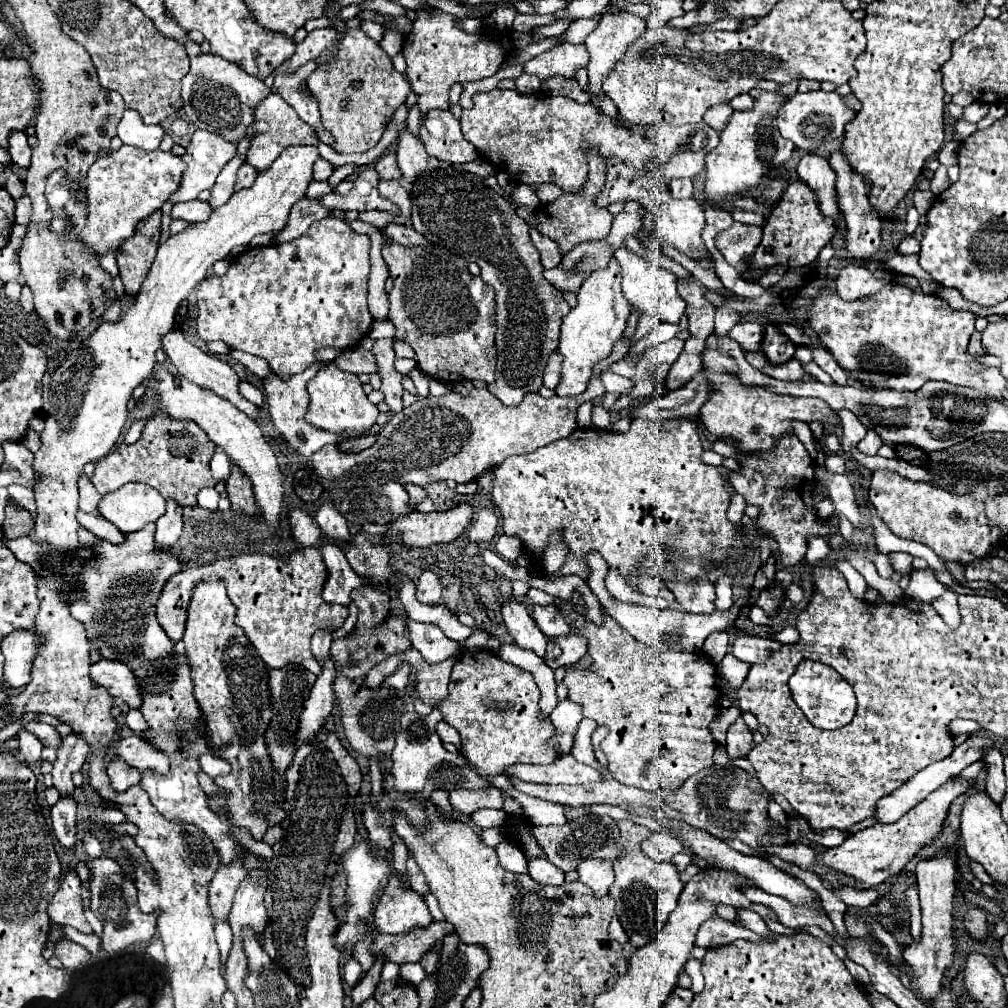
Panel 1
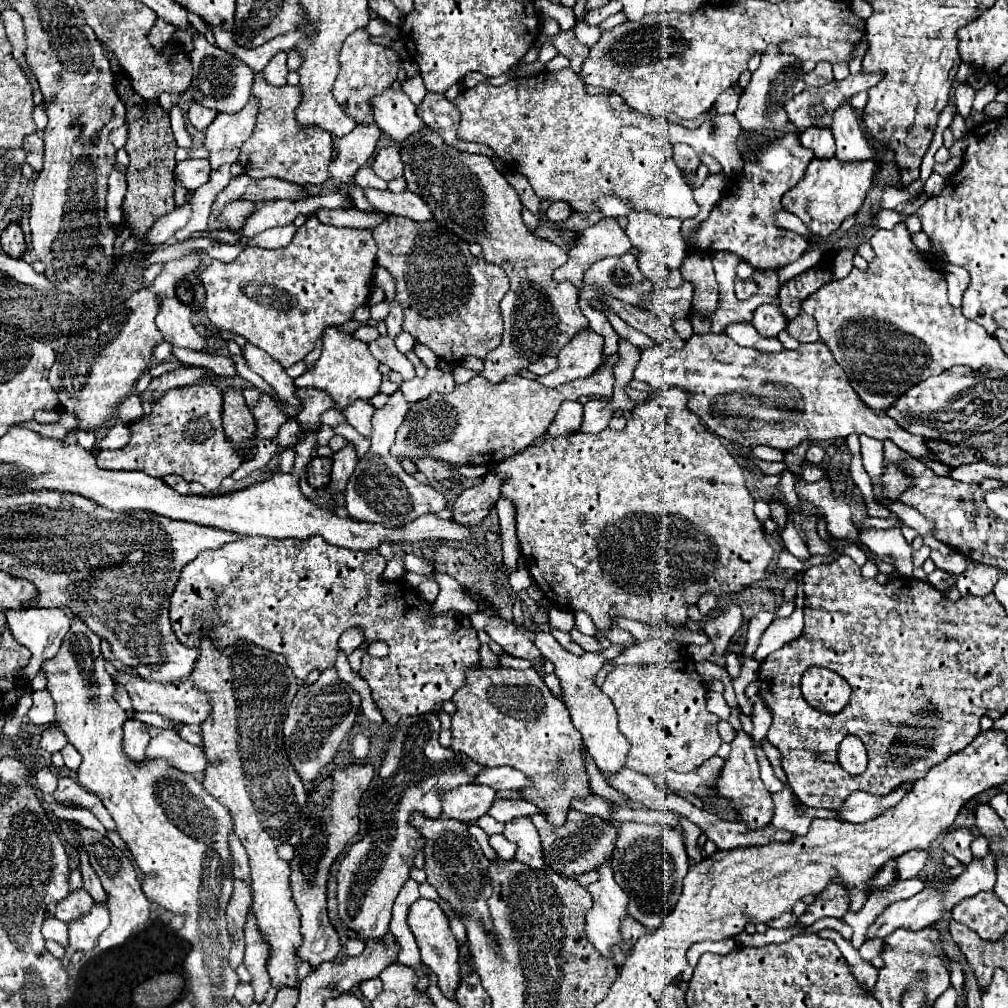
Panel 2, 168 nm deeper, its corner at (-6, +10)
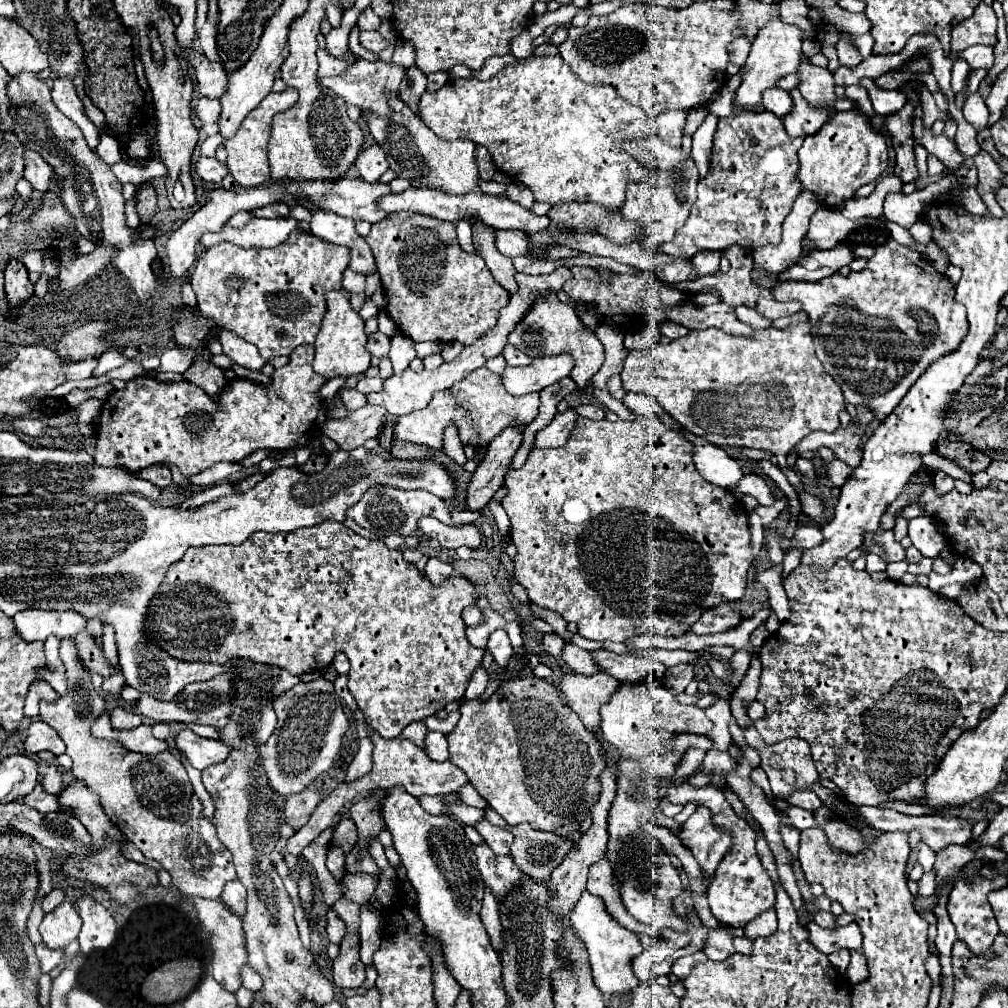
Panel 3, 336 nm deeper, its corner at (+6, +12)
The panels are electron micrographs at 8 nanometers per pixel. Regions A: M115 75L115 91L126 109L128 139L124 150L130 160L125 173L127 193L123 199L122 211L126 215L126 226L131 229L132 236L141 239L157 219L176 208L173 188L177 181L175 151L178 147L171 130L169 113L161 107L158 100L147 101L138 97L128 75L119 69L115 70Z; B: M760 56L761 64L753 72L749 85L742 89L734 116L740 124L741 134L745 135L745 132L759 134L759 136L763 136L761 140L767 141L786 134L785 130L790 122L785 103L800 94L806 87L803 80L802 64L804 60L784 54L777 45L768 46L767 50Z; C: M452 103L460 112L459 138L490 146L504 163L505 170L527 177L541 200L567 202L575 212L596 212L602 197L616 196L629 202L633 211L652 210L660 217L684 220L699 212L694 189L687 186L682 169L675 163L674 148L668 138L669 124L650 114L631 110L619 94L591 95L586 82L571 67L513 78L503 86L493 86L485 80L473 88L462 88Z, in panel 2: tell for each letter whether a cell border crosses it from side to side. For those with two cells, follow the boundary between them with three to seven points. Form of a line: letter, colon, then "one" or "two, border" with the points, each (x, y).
A: one
B: one
C: one

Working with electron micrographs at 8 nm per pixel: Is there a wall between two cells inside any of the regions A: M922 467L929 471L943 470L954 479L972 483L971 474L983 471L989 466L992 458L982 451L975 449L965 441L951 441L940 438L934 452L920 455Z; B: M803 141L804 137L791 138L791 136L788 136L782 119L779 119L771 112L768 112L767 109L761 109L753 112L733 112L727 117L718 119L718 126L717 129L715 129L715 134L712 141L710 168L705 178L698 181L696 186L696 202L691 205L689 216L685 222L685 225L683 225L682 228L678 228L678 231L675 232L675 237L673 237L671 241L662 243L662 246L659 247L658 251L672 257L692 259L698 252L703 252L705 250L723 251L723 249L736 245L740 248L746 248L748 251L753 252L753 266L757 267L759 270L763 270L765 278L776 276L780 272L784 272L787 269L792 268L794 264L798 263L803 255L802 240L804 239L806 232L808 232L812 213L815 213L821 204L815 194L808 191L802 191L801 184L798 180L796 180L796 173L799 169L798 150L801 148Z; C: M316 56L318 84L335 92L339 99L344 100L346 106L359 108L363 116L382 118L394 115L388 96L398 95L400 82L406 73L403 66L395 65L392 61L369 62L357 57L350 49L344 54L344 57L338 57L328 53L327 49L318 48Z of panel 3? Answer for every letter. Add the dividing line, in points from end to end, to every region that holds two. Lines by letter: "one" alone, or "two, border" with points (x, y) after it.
A: two, border (934, 452), (949, 459), (970, 474)
B: two, border (802, 191), (782, 222), (781, 241), (776, 246), (767, 243), (753, 252)
C: two, border (360, 59), (339, 75), (318, 79)

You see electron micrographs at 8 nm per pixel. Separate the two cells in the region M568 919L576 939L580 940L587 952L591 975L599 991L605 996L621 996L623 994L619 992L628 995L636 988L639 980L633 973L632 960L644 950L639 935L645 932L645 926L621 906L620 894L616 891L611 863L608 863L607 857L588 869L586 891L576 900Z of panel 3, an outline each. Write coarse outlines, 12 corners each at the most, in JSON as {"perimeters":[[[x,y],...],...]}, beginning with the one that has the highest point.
{"perimeters":[[[607,857],[588,869],[586,891],[602,896],[610,914],[638,936],[643,923],[621,906]],[[583,891],[568,917],[605,996],[637,987],[639,936]]]}

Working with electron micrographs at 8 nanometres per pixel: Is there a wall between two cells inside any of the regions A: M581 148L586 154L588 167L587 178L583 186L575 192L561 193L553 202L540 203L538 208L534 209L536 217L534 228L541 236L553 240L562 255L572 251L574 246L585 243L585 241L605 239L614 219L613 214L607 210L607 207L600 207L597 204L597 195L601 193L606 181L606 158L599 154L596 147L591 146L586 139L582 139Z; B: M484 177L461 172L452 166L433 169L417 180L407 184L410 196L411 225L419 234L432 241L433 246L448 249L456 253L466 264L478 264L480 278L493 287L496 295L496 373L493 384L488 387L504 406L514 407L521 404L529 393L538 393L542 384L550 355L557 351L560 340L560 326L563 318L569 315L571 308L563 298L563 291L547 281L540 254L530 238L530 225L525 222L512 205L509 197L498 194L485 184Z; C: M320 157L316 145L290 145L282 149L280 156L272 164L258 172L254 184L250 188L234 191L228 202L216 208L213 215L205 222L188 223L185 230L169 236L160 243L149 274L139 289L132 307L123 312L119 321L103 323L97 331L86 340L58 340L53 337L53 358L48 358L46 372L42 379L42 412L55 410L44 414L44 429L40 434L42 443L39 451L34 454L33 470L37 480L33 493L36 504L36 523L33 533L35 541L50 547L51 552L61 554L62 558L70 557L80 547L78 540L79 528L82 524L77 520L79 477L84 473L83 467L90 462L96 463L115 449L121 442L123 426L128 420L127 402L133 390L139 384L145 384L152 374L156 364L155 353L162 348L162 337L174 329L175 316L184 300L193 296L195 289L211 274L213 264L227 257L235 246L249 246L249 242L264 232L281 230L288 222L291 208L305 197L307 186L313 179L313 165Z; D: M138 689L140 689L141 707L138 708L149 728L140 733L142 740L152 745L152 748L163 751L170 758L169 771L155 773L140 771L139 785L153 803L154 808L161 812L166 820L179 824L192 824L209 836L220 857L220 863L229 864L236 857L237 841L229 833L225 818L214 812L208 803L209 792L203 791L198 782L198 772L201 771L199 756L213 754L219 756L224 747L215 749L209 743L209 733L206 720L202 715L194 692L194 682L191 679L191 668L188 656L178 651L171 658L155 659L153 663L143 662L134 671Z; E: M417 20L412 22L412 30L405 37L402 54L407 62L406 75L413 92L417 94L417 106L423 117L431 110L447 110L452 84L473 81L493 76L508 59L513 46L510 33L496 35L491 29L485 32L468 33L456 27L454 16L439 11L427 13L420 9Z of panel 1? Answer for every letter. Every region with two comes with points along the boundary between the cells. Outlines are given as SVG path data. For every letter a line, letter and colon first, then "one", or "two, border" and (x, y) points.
A: one
B: one
C: one
D: one
E: one

